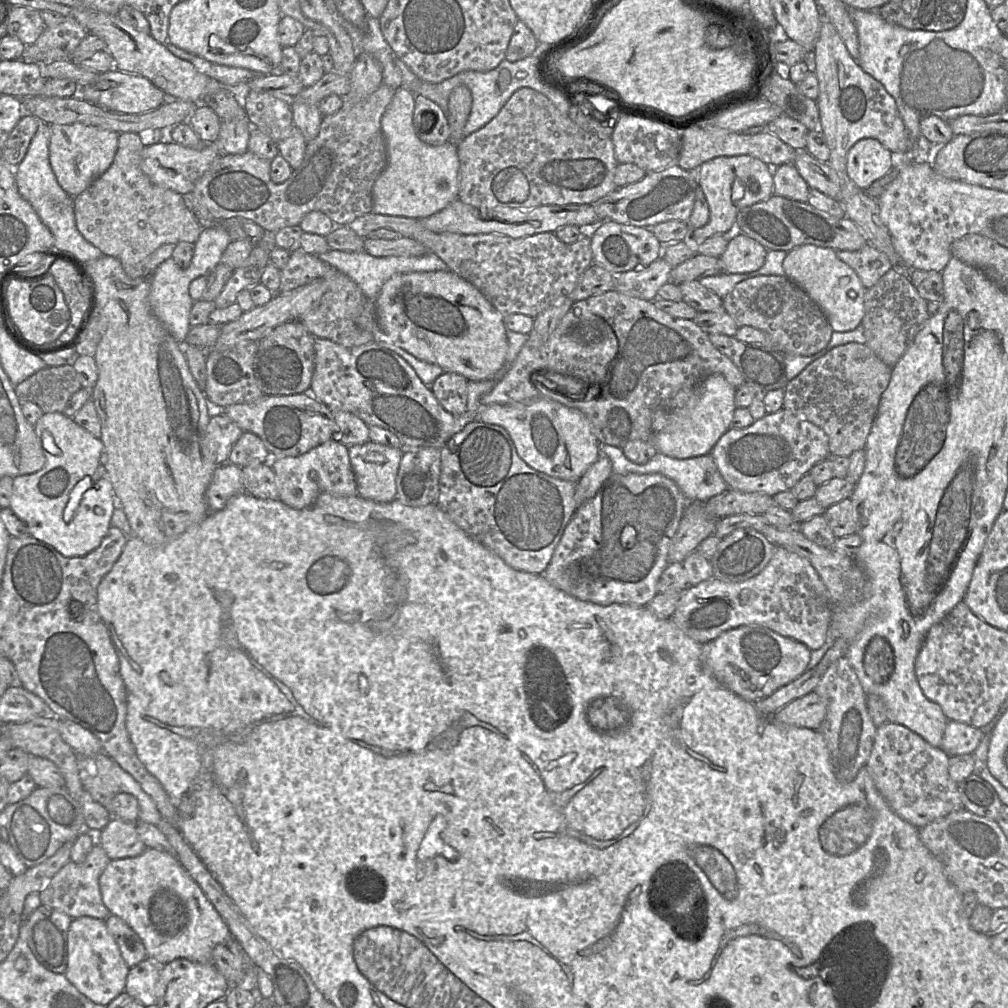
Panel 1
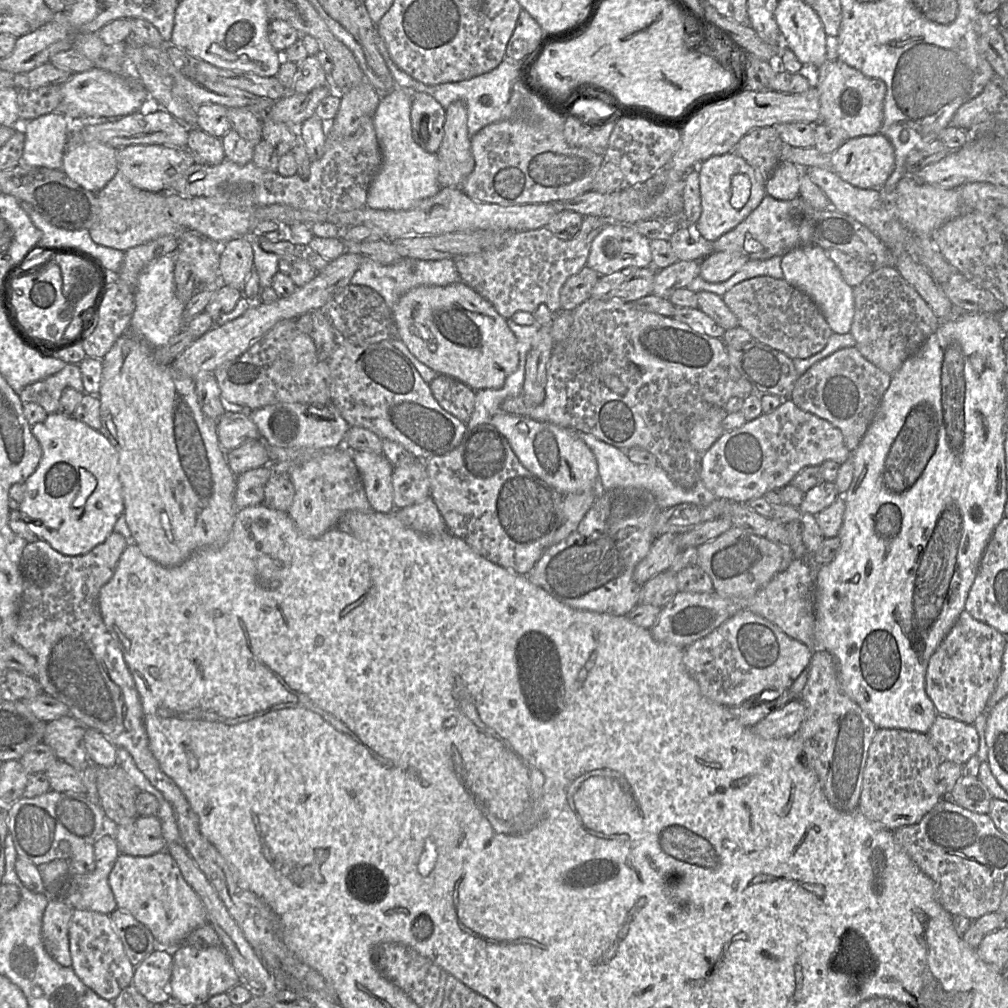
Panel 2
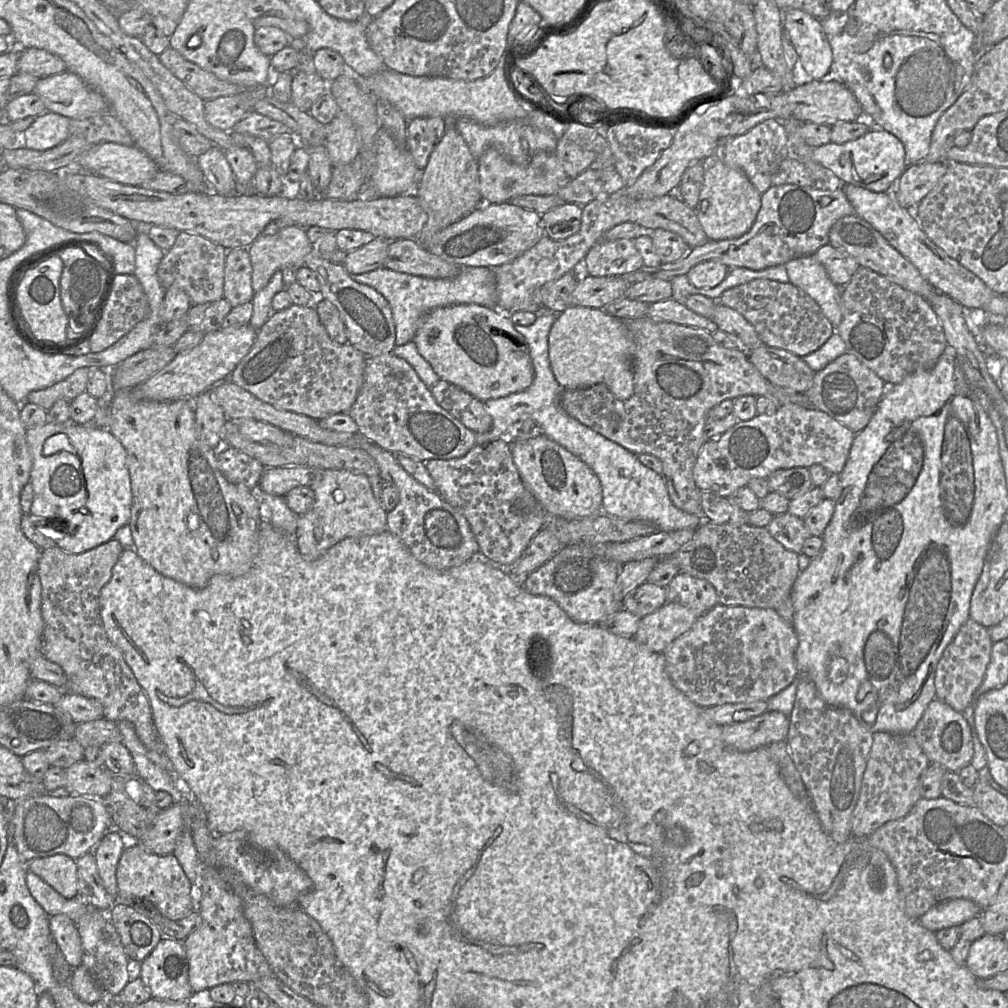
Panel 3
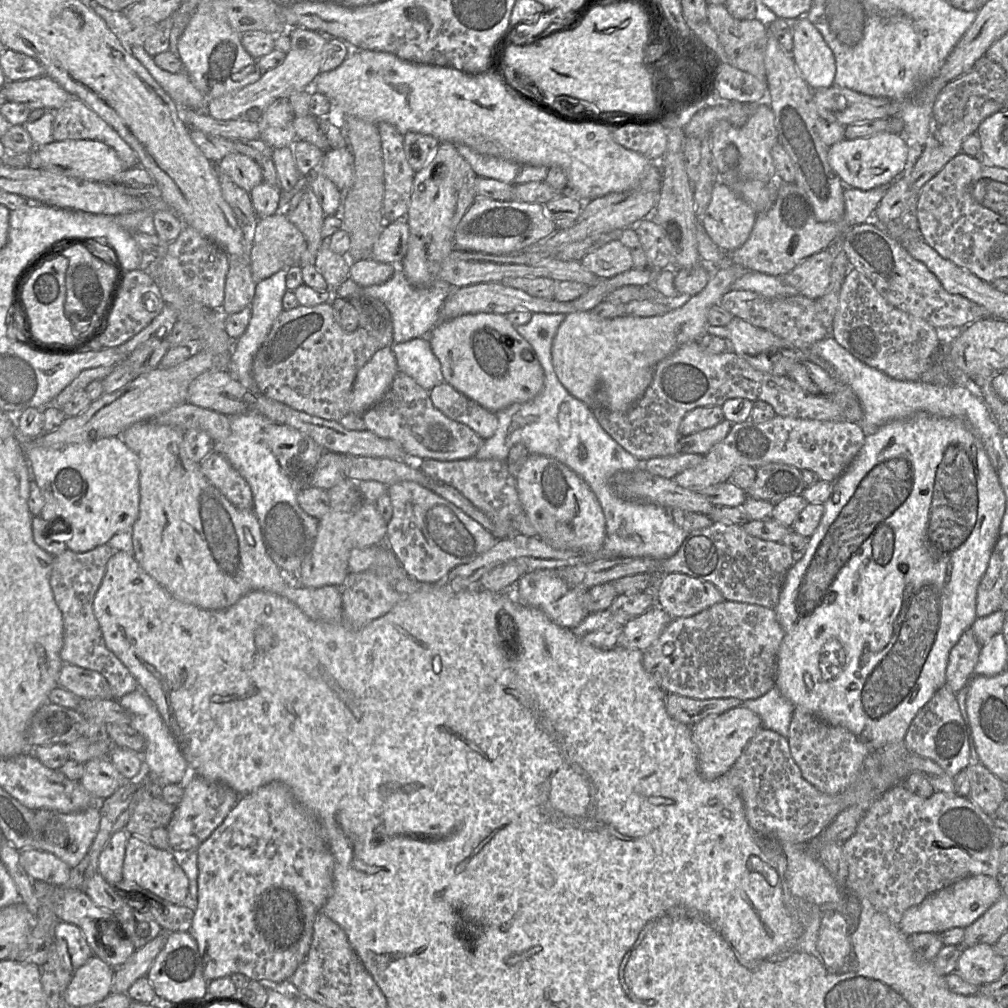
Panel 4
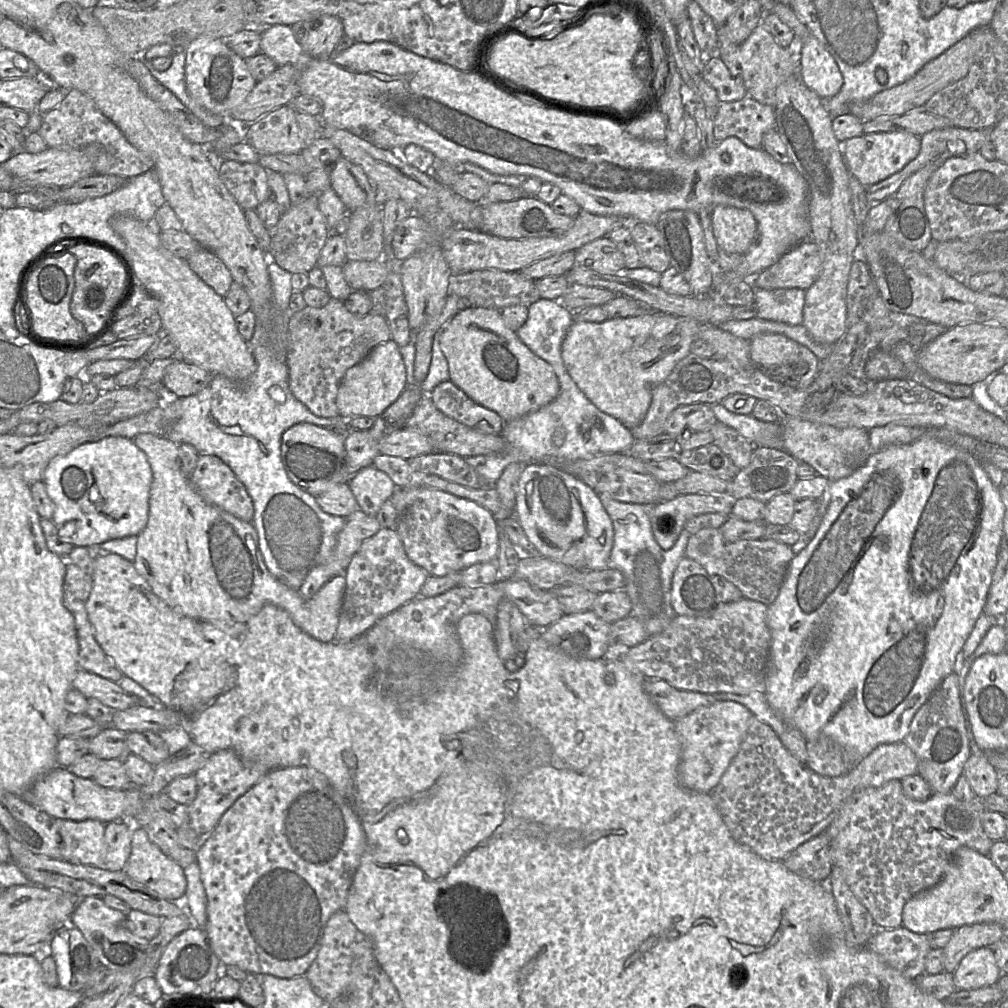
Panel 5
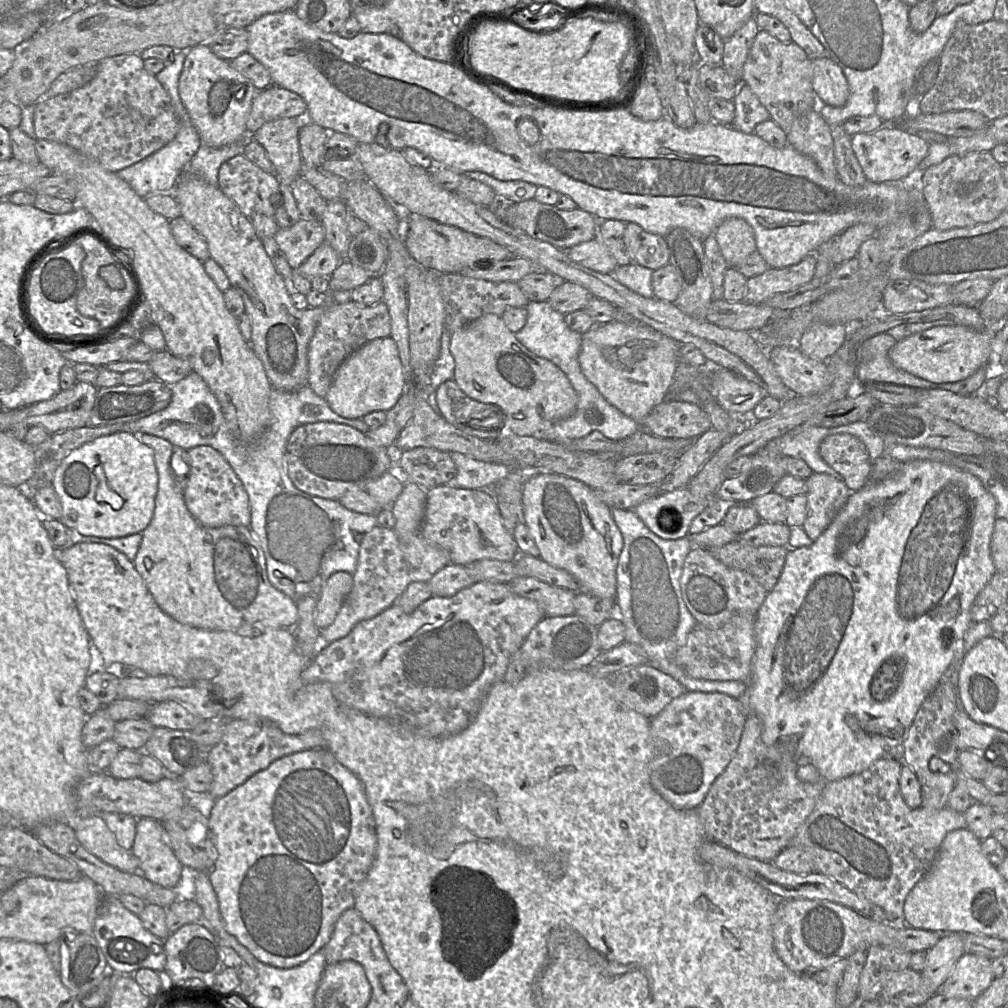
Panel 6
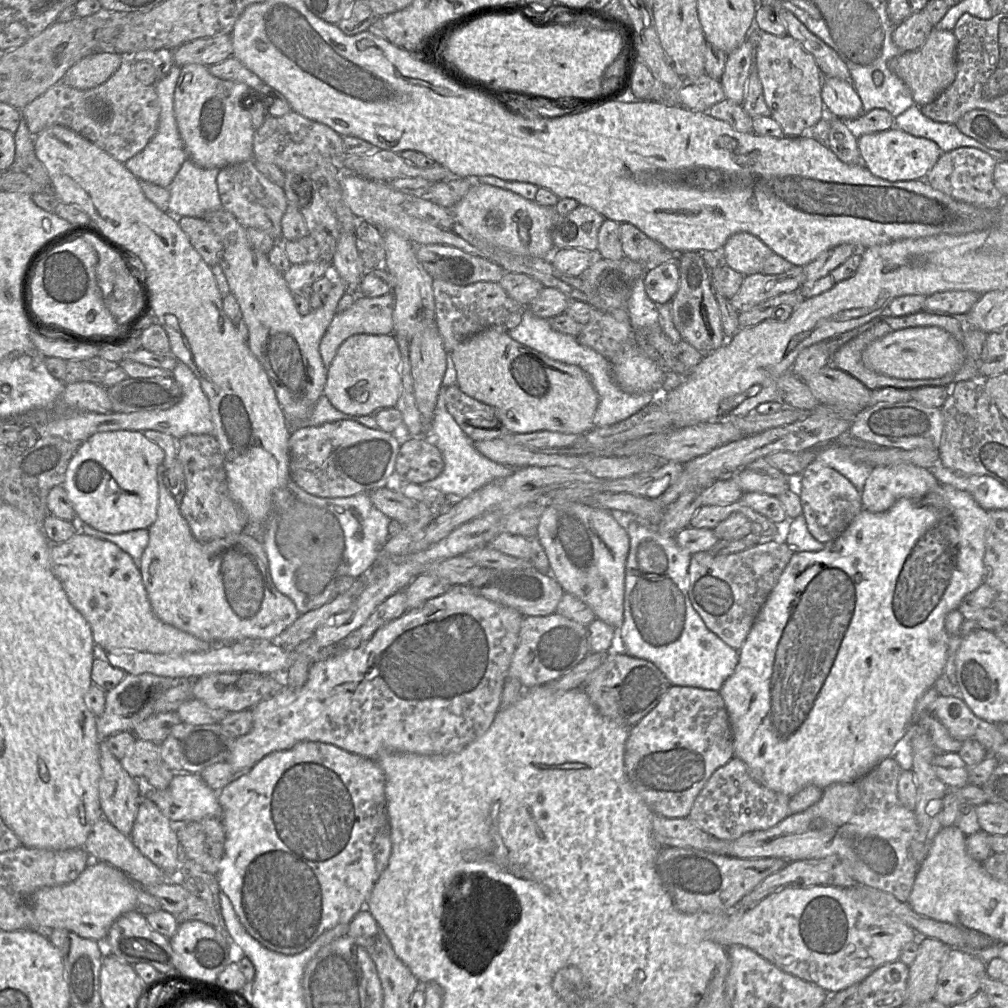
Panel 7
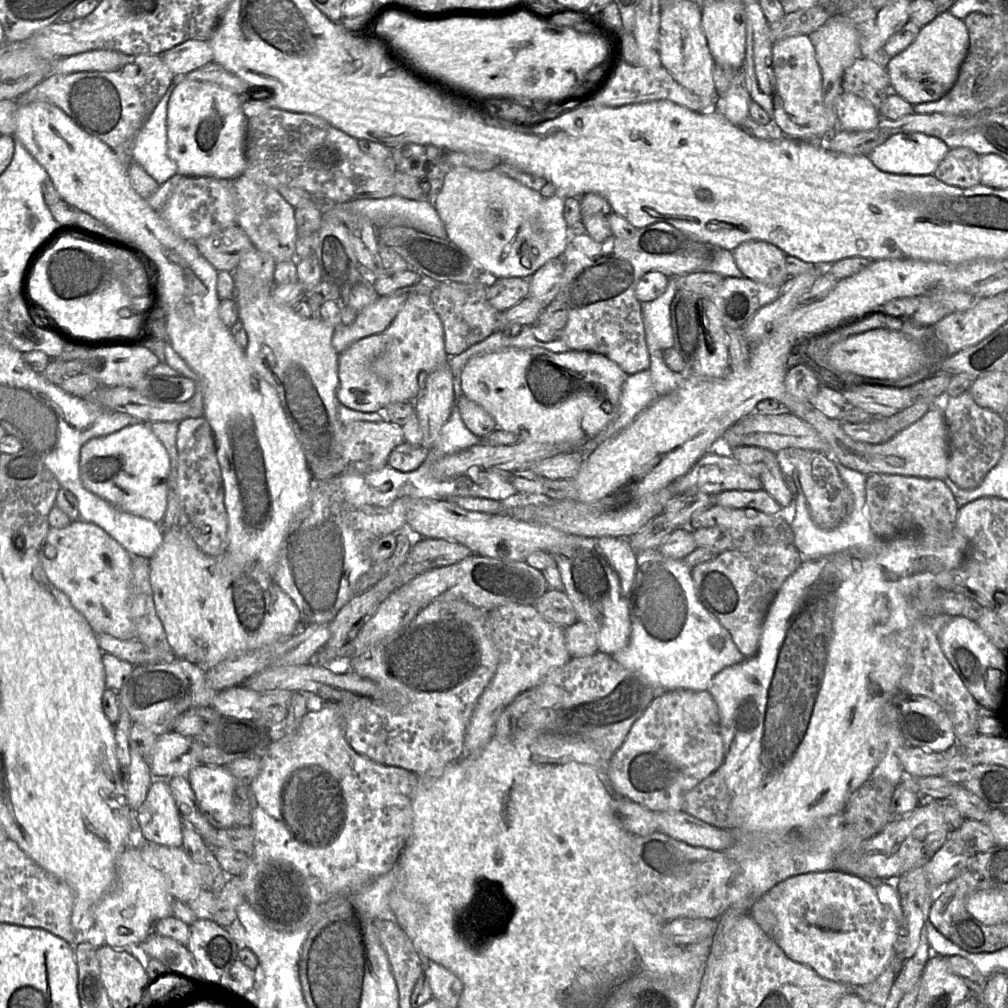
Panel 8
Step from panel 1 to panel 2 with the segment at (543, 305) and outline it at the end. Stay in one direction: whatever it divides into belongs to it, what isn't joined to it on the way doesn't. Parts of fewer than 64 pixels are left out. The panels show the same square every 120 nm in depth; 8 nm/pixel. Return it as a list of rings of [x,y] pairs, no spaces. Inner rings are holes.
[[[584,216],[582,227],[571,240],[562,240],[547,228],[513,233],[500,249],[478,254],[456,257],[455,266],[462,282],[488,300],[495,310],[509,320],[516,312],[534,313],[540,305],[545,305],[552,313],[560,312],[560,291],[571,276],[577,274],[587,263],[593,240],[610,223],[605,217]]]

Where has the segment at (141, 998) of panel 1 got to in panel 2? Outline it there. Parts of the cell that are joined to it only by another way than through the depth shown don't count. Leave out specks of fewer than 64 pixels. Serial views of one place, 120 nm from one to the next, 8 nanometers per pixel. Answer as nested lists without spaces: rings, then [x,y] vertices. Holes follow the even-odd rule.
[[[155,949],[134,968],[131,984],[151,1005],[170,1001],[172,961],[169,949]]]

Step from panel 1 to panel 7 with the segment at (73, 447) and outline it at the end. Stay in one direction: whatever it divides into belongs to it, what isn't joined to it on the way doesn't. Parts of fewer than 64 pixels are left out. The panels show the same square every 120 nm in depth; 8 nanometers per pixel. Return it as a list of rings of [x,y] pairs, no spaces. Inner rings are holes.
[[[108,431],[90,436],[69,461],[63,483],[77,521],[109,534],[150,528],[157,519],[157,469],[164,457],[163,449],[139,431]]]

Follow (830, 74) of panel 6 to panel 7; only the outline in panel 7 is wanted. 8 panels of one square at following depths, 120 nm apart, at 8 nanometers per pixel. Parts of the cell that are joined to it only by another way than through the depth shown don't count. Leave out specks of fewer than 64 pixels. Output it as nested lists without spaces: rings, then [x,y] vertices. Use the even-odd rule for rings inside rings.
[[[824,77],[821,97],[825,109],[844,121],[851,121],[862,114],[862,101],[849,80]]]

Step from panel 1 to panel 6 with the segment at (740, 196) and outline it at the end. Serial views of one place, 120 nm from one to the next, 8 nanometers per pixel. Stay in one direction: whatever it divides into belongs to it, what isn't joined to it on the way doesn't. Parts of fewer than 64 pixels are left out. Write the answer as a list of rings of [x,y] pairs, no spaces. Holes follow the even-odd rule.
[[[742,218],[725,219],[715,229],[714,235],[729,267],[740,266],[757,250],[753,228]]]

